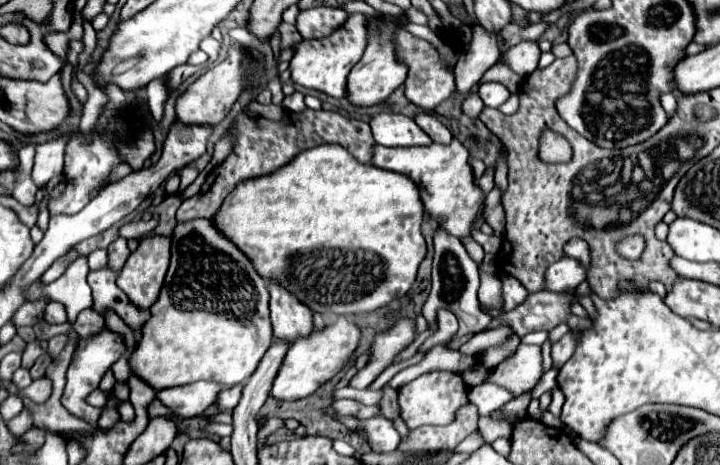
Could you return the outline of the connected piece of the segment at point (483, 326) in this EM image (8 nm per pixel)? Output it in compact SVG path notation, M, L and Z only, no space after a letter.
M442 230L436 232L434 236L434 264L432 264L432 290L430 296L422 308L424 316L428 322L436 318L436 312L440 308L446 308L456 314L460 322L460 336L468 332L484 332L488 330L492 318L480 312L480 302L478 302L478 288L480 288L480 278L478 278L478 264L468 256L464 250L462 242L456 236L450 236Z

